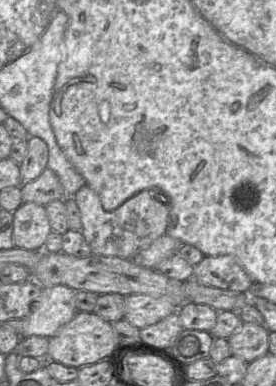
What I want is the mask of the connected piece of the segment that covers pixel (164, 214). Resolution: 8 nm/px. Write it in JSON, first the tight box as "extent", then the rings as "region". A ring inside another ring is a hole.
{"extent":[73,185,169,259],"region":[[[84,185],[73,196],[80,210],[81,233],[91,248],[92,254],[132,259],[166,233],[169,206],[159,195],[158,189],[145,189],[113,211],[105,211],[96,192]]]}

